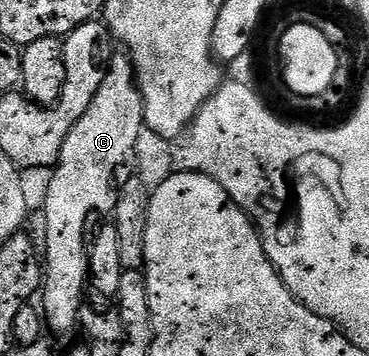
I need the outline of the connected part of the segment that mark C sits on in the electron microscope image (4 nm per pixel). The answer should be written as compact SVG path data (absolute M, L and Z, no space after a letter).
M119 52L112 62L106 63L104 79L97 89L88 111L75 124L65 138L61 148L59 163L54 167L55 175L47 186L47 199L43 206L47 209L47 250L45 246L45 281L41 287L41 310L45 322L59 334L67 334L74 326L80 325L80 313L84 309L83 289L89 286L89 234L87 238L87 221L94 210L103 206L106 198L114 199L117 194L115 174L126 175L127 165L136 157L139 138L145 131L145 111L143 94L135 80L135 67L126 53Z

